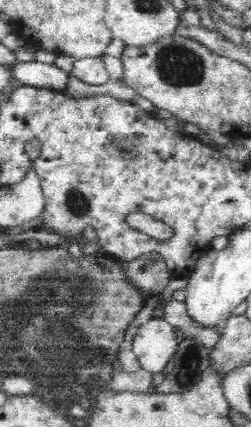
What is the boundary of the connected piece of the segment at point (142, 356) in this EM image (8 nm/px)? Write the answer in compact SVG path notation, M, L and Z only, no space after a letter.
M158 316L140 325L132 341L132 350L142 370L151 373L163 370L177 346L173 326Z

